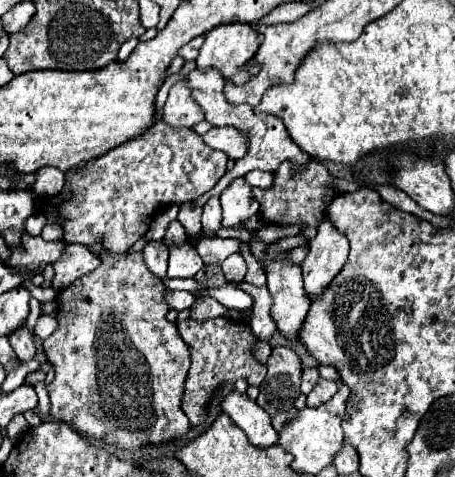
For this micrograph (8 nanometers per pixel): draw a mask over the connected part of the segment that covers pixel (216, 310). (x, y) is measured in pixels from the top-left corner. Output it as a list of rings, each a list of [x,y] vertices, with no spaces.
[[[205,296],[205,298],[197,298],[197,302],[191,306],[191,318],[195,320],[209,320],[209,318],[221,318],[227,314],[227,308],[223,304],[219,304],[217,300]]]

